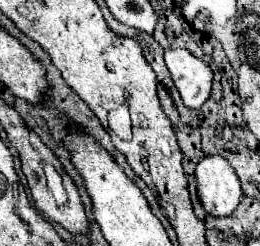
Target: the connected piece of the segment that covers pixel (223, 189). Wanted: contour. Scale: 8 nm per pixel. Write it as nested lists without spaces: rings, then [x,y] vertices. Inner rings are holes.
[[[204,156],[196,164],[196,184],[202,206],[212,216],[230,216],[242,200],[240,180],[222,156]]]

